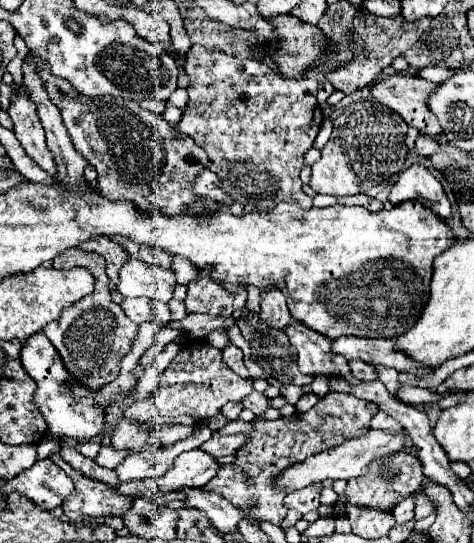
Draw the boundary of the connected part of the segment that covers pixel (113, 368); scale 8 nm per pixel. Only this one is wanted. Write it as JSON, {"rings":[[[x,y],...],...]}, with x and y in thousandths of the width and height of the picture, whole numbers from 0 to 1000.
{"rings":[[[150,457],[124,468],[124,475],[112,479],[112,494],[184,494],[200,512],[200,538],[179,545],[175,552],[158,556],[141,571],[133,571],[129,586],[99,597],[91,604],[91,615],[112,630],[120,641],[141,685],[162,700],[167,707],[184,711],[188,718],[213,718],[230,703],[238,703],[251,692],[255,663],[276,645],[281,626],[289,619],[293,600],[276,593],[259,567],[251,560],[234,556],[230,538],[230,512],[222,505],[222,483],[200,464],[175,464],[171,457]]]}

